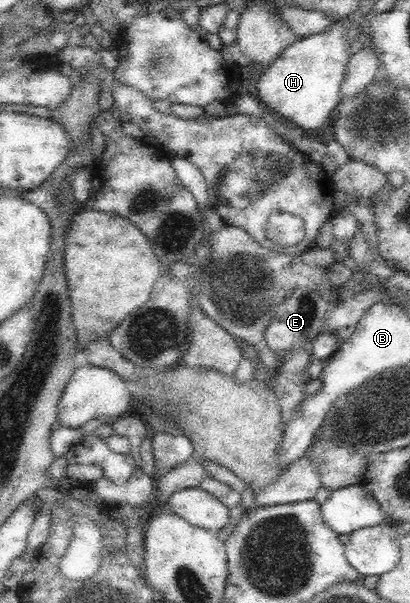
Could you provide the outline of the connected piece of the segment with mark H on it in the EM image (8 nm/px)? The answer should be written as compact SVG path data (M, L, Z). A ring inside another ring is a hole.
M347 20L333 22L326 31L298 38L288 45L260 75L257 82L260 103L304 130L322 127L340 101L340 85L351 56L346 40L348 24Z

